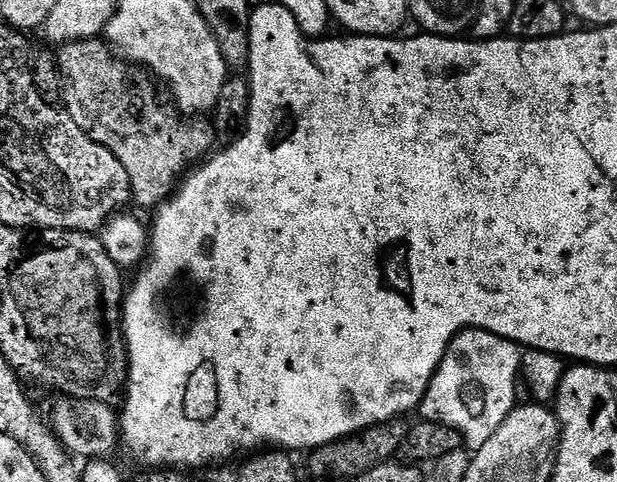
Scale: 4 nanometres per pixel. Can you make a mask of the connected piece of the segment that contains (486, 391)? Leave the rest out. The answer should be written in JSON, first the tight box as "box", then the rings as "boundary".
{"box":[418,330,521,452],"boundary":[[[463,330],[446,348],[446,356],[442,356],[442,364],[434,372],[430,384],[426,388],[426,396],[421,400],[418,414],[425,422],[446,424],[457,430],[464,438],[464,446],[475,452],[502,428],[502,420],[510,416],[510,412],[518,405],[516,399],[516,380],[521,377],[521,347],[516,343],[494,336],[488,330]]]}

